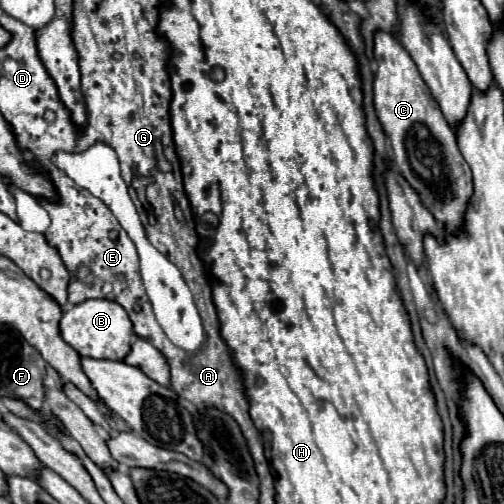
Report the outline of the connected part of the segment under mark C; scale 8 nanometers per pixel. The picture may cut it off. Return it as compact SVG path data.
M375 31L373 41L373 57L377 63L373 101L383 131L391 139L393 161L403 177L421 193L421 201L425 201L433 217L457 225L457 221L461 221L461 209L465 209L465 201L469 201L473 193L473 181L469 177L469 165L465 165L457 149L455 133L399 39L391 33Z

